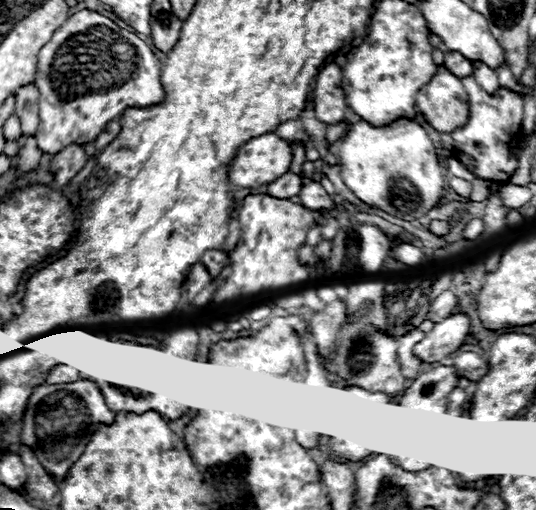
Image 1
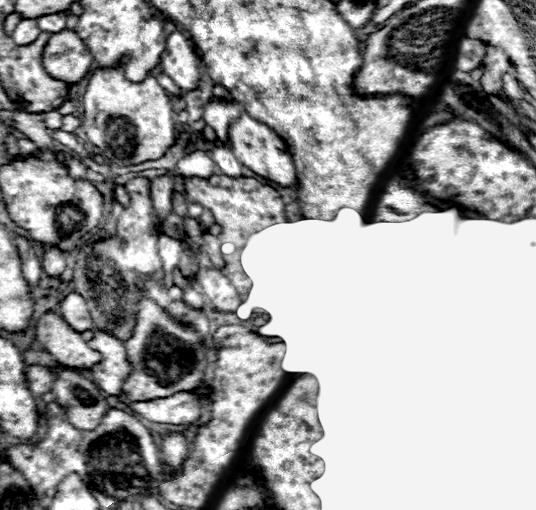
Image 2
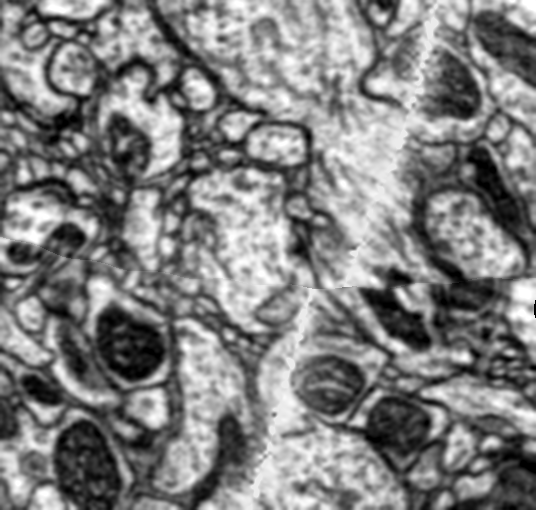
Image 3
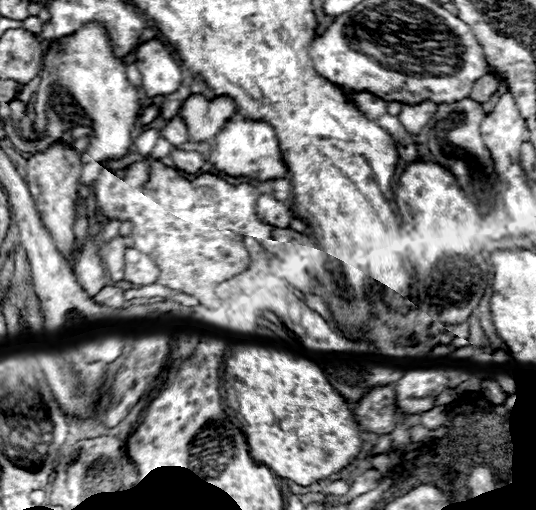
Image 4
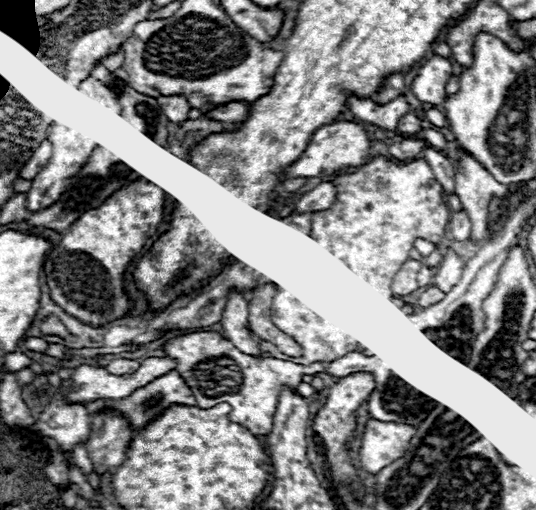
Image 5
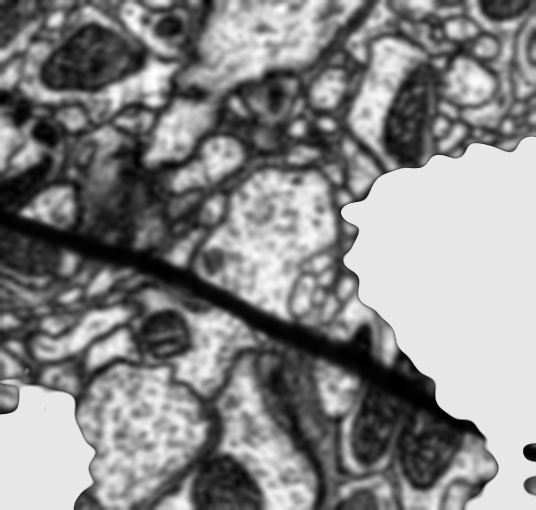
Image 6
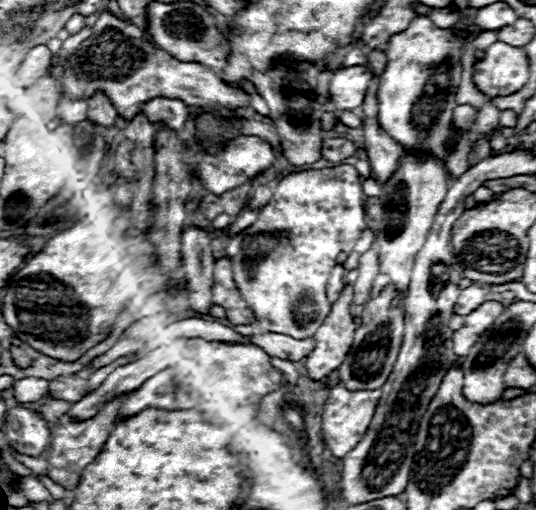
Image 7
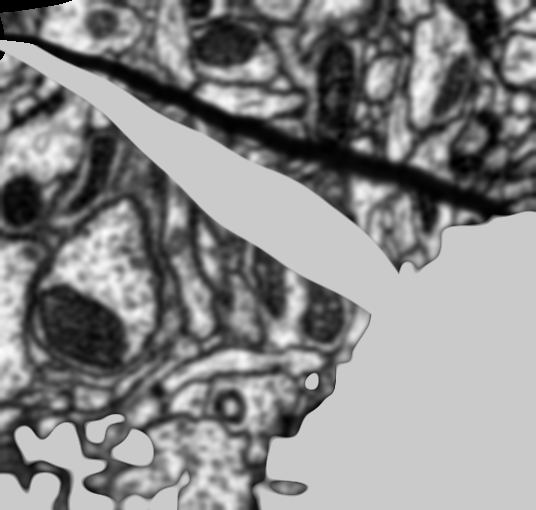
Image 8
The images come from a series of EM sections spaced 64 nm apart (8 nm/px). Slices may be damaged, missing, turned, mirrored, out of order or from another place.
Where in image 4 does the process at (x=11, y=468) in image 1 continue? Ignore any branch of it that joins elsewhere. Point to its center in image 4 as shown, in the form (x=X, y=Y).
(x=418, y=386)

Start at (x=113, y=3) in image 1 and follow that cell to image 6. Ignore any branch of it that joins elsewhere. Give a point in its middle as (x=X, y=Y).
(x=165, y=33)

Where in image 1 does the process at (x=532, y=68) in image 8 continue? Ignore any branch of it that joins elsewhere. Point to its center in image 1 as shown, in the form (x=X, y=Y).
(x=447, y=104)

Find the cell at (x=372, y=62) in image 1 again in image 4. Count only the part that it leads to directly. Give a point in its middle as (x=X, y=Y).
(x=95, y=2)

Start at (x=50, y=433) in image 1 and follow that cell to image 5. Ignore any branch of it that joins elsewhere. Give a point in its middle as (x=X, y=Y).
(x=146, y=403)

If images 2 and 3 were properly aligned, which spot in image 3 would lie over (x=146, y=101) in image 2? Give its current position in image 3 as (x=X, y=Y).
(x=158, y=123)

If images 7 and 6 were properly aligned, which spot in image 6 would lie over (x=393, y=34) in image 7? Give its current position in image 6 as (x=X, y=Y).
(x=369, y=41)

